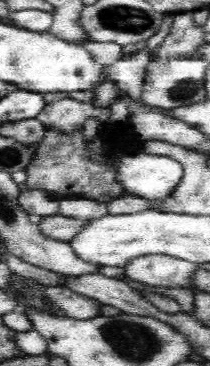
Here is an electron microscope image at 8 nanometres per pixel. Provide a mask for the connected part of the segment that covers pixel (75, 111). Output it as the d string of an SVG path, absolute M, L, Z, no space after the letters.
M66 96L63 100L45 105L36 119L40 120L49 131L59 134L77 134L85 128L87 120L96 119L103 122L110 111L96 107L93 103L85 103Z

